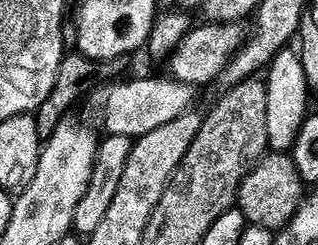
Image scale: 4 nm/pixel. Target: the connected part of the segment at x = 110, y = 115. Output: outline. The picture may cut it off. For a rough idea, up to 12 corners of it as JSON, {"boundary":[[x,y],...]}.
{"boundary":[[171,76],[111,81],[93,95],[107,135],[135,139],[191,109]]}

